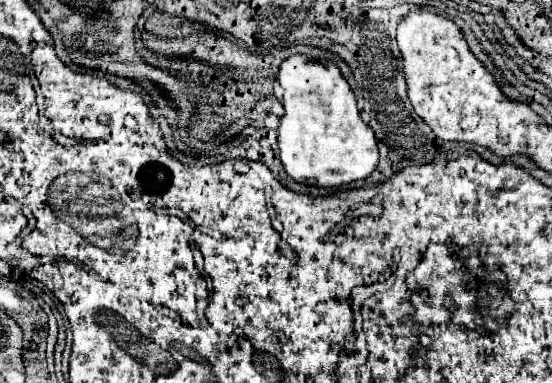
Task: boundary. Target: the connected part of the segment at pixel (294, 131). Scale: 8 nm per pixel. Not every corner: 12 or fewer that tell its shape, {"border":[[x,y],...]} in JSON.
{"border":[[282,62],[280,160],[318,188],[366,180],[374,132],[332,62]]}

